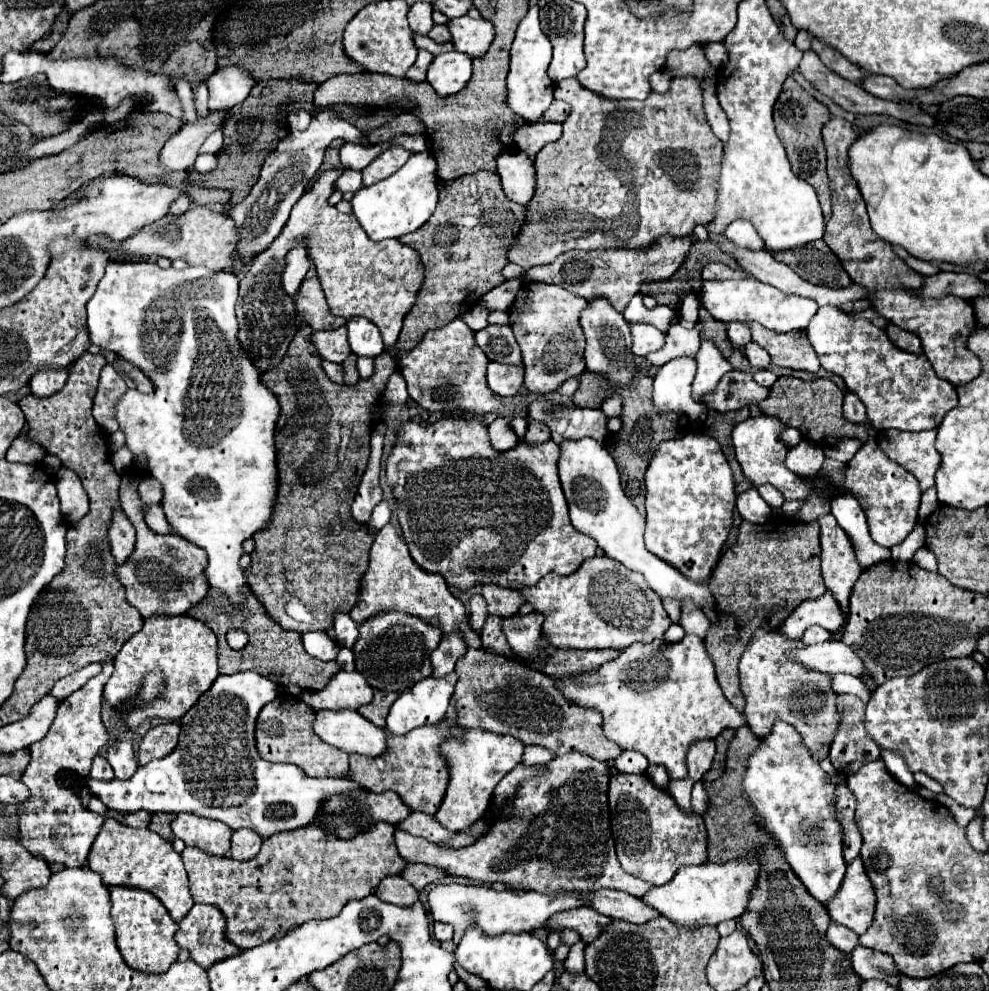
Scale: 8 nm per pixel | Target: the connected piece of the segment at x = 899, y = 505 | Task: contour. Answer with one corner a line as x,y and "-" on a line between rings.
871,438
849,460
845,474
847,474
845,486
865,500
865,516
867,516
871,538
885,548
901,544
917,522
917,510
921,500
921,488
917,484
917,478
913,478
899,464
887,460
883,452
877,448
875,438

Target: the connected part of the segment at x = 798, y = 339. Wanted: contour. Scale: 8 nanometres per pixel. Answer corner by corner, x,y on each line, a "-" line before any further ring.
749,324
749,328
751,328
753,342
769,352
771,362
775,366
785,366
793,370
809,370
809,372
819,370
819,358
815,356
815,350
805,330
779,334
779,332
767,330
761,324

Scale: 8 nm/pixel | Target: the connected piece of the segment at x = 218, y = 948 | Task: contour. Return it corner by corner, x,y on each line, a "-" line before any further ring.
195,904
177,926
177,944
187,948
191,958
203,968
211,968
223,958
241,952
225,940
225,916
217,906

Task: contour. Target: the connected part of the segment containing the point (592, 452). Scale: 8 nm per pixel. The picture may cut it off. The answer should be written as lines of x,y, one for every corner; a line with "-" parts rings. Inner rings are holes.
581,438
581,440
563,440
559,444
561,456
559,456
559,480
561,488
565,492
571,524
581,532
591,536
603,552
627,566
629,570
641,572
645,576
647,586
657,592
659,598
675,598
679,604
685,600
691,600
693,606
705,608
715,606
715,596
709,592
707,582
695,582
689,580
685,574
677,572
669,562
663,562
655,554
651,554
643,544
643,532
645,532
645,518
637,512
633,502
625,496
619,480
619,470
615,466
613,456
593,438

